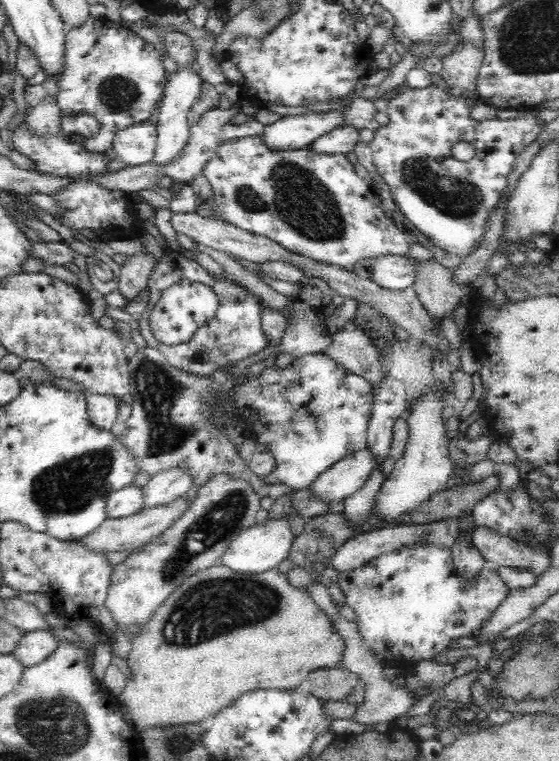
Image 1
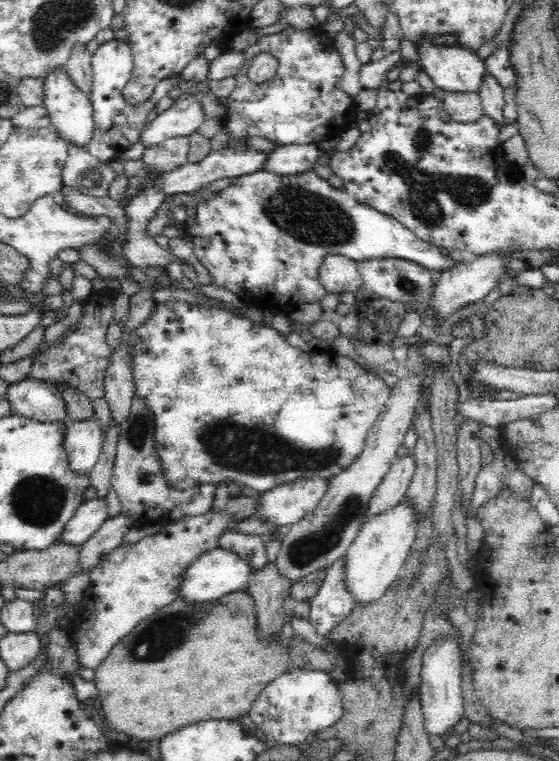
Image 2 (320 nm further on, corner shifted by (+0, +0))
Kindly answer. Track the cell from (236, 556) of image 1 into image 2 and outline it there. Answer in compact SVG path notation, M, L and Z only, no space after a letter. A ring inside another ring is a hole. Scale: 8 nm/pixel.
M214 548L214 550L202 554L188 566L180 595L184 595L186 601L209 601L229 592L244 591L252 574L250 564L236 552L224 548Z

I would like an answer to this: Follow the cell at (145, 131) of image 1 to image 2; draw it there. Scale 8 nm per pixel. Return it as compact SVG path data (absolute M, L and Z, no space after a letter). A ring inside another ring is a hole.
M180 76L175 78L180 88L180 98L144 125L139 141L146 148L155 148L164 140L178 135L190 135L203 121L201 101L190 91L190 83Z

